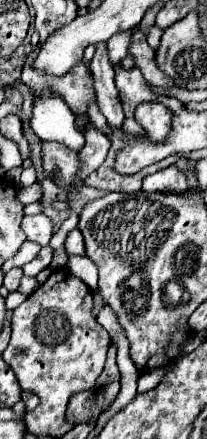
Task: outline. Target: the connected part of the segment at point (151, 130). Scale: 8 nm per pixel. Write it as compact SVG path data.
M142 103L138 109L138 119L142 121L142 127L146 129L149 139L162 141L170 131L172 113L160 103Z

